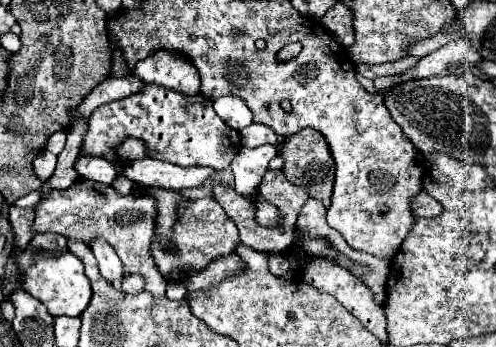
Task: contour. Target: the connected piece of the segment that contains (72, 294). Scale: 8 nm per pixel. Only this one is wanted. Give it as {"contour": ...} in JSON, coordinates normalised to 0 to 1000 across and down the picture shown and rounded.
{"contour":[[[121,729],[121,735],[101,741],[101,746],[73,752],[73,764],[65,764],[44,793],[44,827],[60,850],[69,850],[73,862],[81,862],[97,885],[97,896],[101,896],[105,914],[117,914],[117,908],[161,914],[169,902],[173,879],[181,873],[181,856],[185,856],[181,810],[169,793],[169,764],[145,729]]]}

